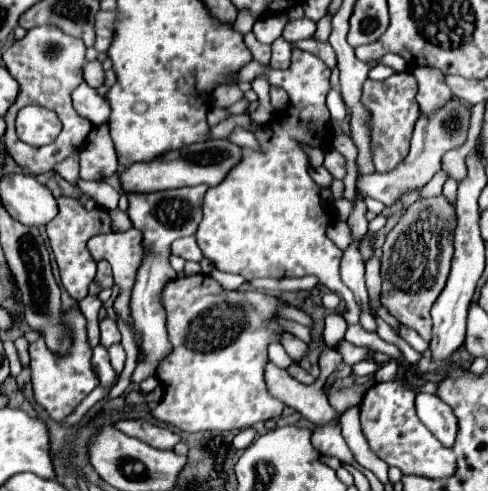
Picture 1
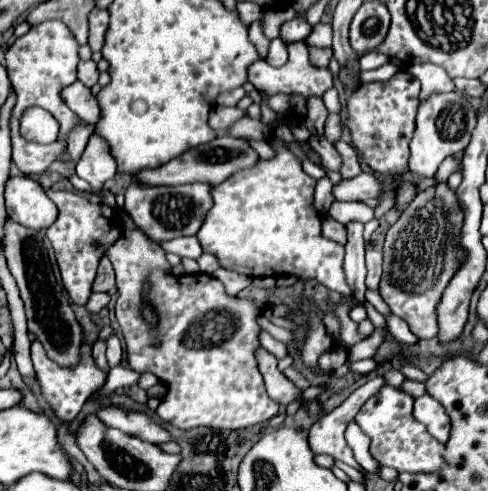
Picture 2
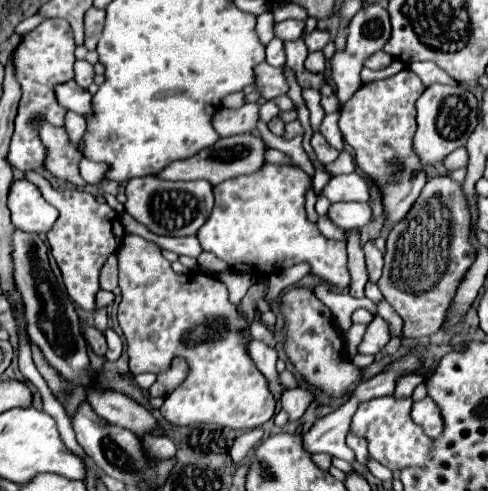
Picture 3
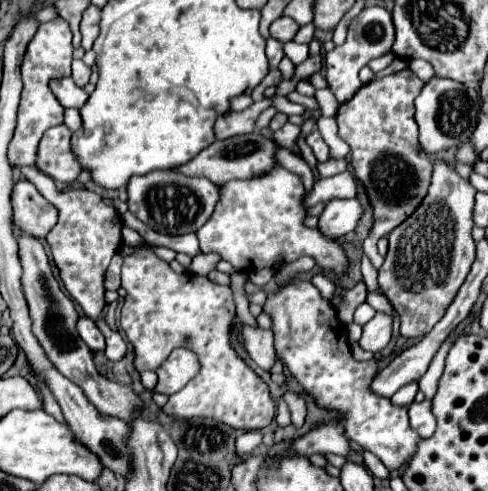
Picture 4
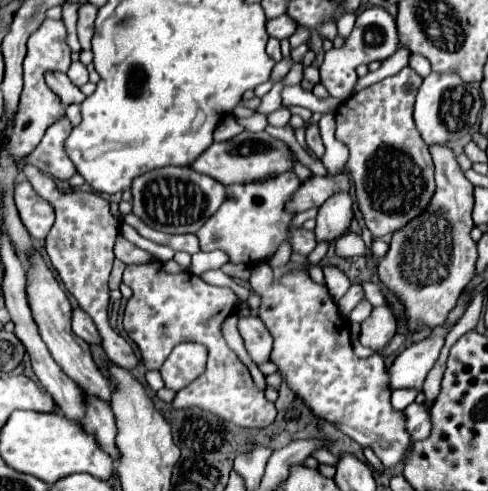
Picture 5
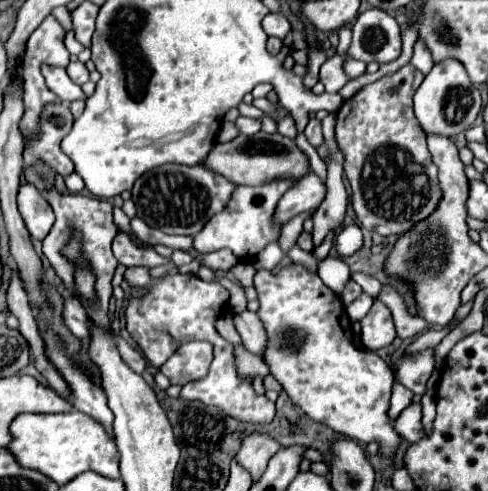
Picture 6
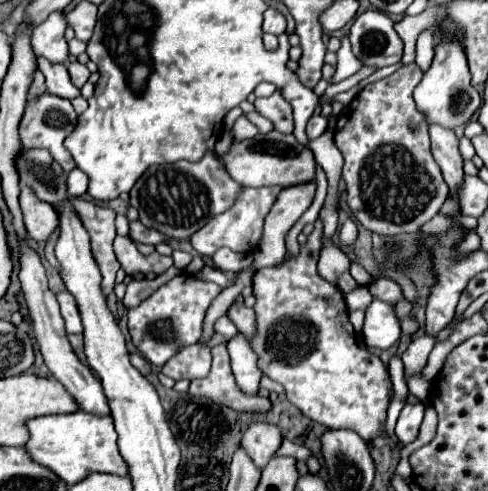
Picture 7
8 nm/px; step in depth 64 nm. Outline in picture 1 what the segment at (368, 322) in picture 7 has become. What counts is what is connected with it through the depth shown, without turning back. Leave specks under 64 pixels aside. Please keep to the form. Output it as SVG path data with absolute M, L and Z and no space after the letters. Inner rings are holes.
M342 340L338 344L338 350L340 350L344 362L350 364L350 366L356 364L356 362L360 362L360 360L364 360L368 356L368 352L370 352L368 348L360 348L360 346L354 346L354 344L346 344L346 340Z

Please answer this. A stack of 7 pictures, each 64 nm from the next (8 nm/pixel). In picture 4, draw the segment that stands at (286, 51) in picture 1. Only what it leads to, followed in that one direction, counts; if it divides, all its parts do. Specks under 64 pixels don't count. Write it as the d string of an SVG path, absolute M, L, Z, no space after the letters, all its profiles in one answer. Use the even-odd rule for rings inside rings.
M270 38L270 40L268 40L268 44L266 44L266 56L268 56L268 60L270 60L270 66L272 66L272 68L276 68L276 66L280 64L282 56L284 56L282 42L276 42L274 38Z

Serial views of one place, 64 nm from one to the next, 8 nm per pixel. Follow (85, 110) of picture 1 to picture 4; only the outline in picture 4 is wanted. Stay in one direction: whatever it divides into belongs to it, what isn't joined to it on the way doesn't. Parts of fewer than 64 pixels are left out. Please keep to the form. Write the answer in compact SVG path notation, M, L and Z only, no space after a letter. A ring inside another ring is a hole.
M60 78L60 80L50 80L50 90L54 96L60 100L64 108L82 108L84 102L88 100L88 94L78 88L72 78Z

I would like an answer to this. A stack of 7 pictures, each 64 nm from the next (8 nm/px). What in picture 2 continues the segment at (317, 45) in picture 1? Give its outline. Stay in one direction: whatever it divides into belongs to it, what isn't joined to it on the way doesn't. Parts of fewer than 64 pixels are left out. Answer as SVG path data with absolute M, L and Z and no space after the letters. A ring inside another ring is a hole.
M310 48L310 62L312 66L324 68L332 56L332 48Z

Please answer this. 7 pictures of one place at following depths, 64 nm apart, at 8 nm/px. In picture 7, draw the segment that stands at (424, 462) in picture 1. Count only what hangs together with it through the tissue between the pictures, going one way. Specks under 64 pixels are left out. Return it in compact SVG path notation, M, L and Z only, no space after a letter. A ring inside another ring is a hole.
M318 220L308 242L300 246L300 252L280 266L268 266L256 270L252 278L254 288L254 312L256 312L256 332L252 336L252 350L258 354L258 368L280 382L286 390L286 398L302 410L310 420L324 424L328 428L352 428L364 440L372 440L376 434L386 430L386 410L390 400L390 376L378 356L360 348L354 340L354 328L348 320L348 308L344 294L338 286L330 284L318 274L318 254L320 254L322 222Z

